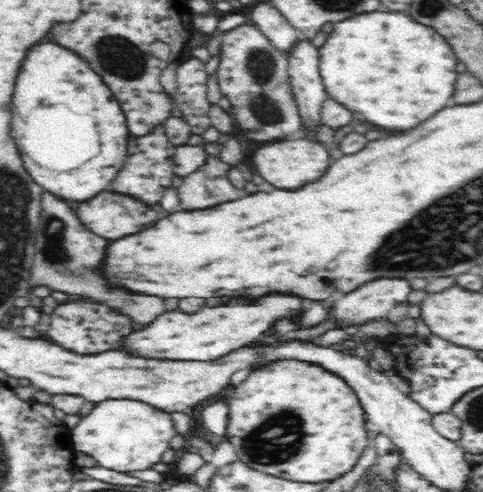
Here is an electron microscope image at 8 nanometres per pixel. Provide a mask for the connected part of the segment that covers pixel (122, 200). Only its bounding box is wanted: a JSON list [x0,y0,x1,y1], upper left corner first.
[78,192,158,240]

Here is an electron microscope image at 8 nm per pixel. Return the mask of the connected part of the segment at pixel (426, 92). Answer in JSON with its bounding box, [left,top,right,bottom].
[320,12,456,130]

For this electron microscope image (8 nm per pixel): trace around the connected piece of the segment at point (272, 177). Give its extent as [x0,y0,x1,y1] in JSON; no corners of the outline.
[254,136,334,190]

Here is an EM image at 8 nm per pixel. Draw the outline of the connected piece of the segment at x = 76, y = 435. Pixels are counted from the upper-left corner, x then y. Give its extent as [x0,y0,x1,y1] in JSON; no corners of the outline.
[72,400,176,474]

